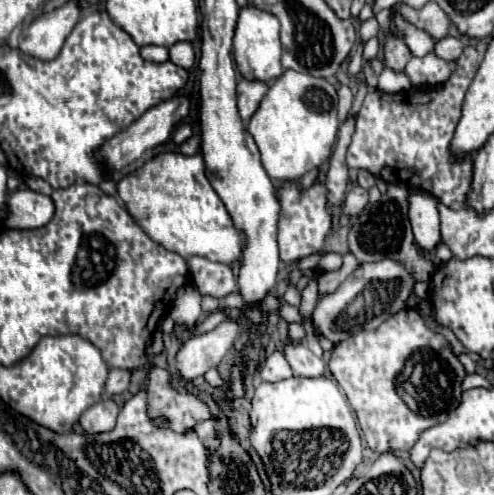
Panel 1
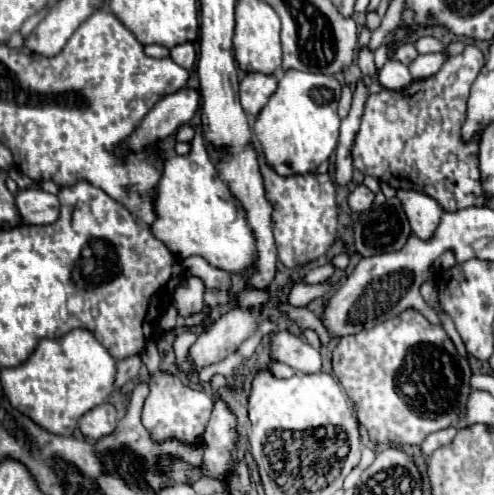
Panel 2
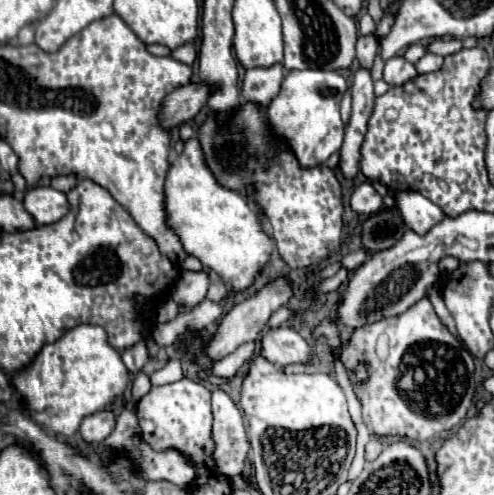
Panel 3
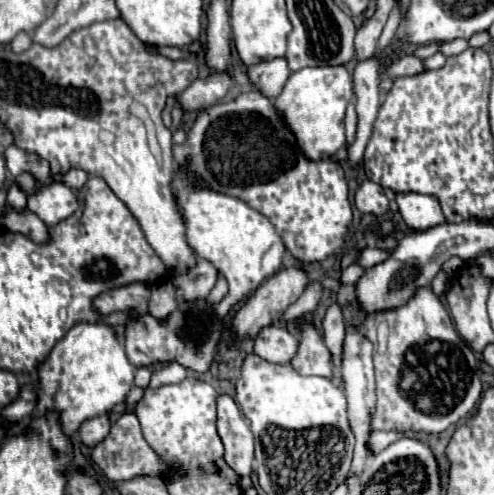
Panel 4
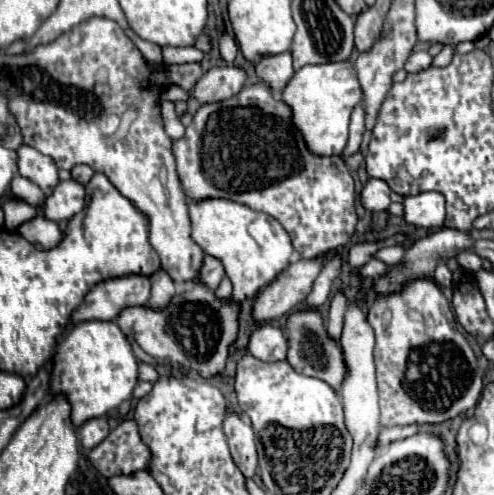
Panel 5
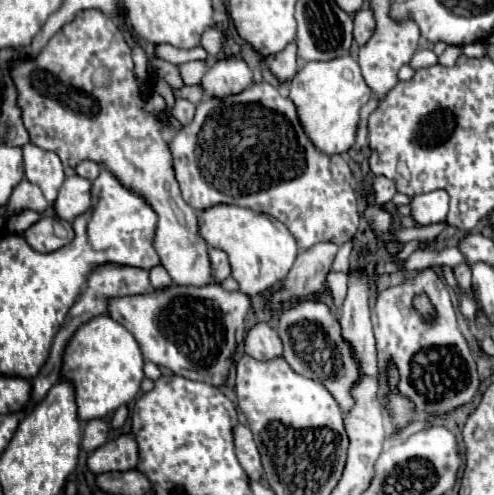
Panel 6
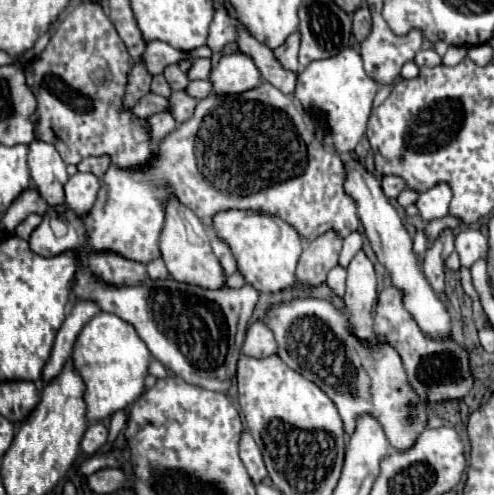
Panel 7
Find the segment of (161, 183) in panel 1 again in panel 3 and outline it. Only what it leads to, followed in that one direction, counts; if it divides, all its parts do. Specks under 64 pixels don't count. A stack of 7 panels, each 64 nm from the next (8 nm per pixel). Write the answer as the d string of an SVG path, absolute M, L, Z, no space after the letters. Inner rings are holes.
M196 136L186 140L184 152L170 162L164 194L166 226L176 232L182 248L200 258L208 270L220 274L222 280L230 284L232 292L248 288L256 280L258 272L268 264L276 244L258 222L256 210L250 206L250 202L242 194L224 188L216 180L206 164L200 140Z

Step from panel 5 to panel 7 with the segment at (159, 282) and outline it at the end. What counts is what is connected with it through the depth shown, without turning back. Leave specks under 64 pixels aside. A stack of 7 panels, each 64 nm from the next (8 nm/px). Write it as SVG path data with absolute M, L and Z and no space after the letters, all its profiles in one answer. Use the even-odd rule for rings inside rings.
M162 258L152 260L152 264L148 264L146 268L148 268L148 274L150 274L152 280L166 280L168 278L168 270L166 270Z

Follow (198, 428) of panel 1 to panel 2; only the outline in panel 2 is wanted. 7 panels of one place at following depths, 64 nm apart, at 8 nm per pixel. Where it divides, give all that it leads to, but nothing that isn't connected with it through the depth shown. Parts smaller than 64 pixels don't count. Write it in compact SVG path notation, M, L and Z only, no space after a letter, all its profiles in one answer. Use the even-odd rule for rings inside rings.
M216 402L210 422L200 438L204 448L202 472L212 478L222 478L230 468L230 452L236 450L236 418L226 402Z

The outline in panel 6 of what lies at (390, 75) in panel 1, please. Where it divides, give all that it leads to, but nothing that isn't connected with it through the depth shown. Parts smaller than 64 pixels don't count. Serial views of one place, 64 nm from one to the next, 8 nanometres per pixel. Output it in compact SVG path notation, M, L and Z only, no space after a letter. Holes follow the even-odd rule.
M418 50L412 60L410 60L410 66L414 70L420 70L420 68L428 68L428 66L434 66L438 62L436 54L432 50Z

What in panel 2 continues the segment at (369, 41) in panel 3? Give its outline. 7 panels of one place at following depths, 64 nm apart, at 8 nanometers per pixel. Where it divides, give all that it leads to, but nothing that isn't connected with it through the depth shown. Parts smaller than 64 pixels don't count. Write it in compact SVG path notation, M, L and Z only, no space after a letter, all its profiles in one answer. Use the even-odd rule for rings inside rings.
M368 48L360 50L360 54L358 54L358 66L360 66L360 70L362 70L362 74L364 74L364 76L370 76L370 78L374 78L374 76L376 76L374 54L372 54Z

